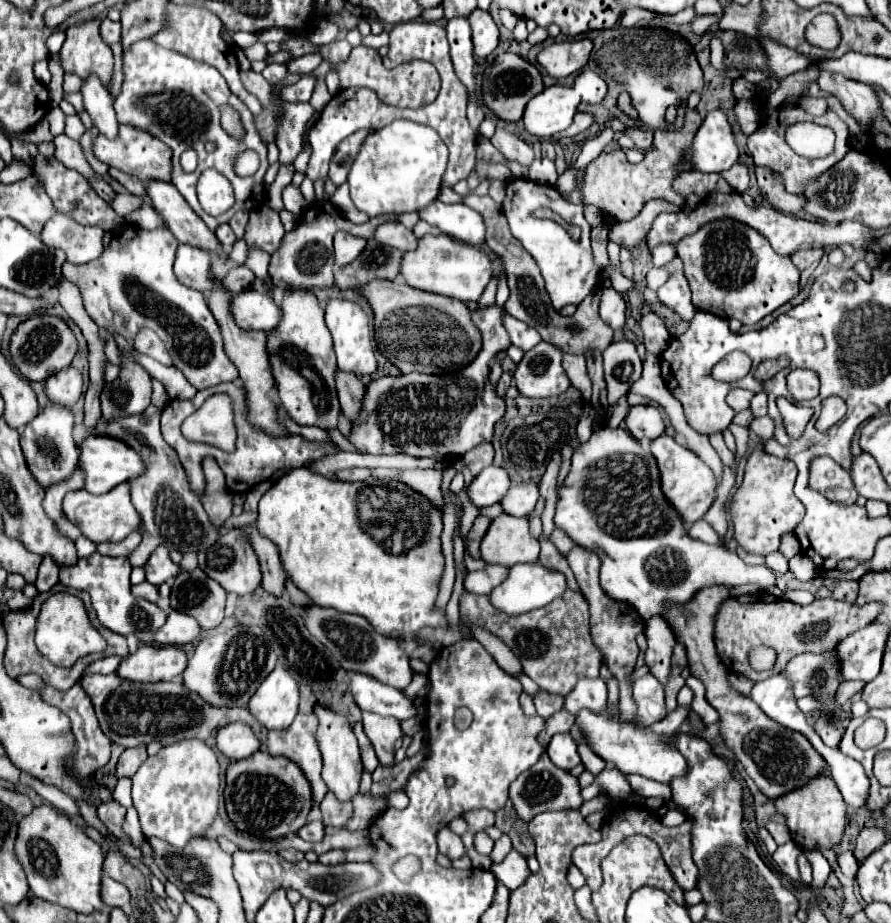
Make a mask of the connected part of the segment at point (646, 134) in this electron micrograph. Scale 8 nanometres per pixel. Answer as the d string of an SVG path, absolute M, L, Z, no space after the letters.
M629 128L625 130L625 134L629 134L635 142L637 148L647 150L653 144L653 130L643 130L643 128Z

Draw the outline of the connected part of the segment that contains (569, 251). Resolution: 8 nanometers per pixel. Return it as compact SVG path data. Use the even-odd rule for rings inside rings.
M511 178L507 182L507 194L503 200L503 214L507 218L507 224L511 228L511 234L519 238L521 246L535 258L537 266L541 268L541 274L545 278L545 288L549 292L551 304L555 310L563 308L565 304L579 304L593 288L599 284L599 270L593 264L591 256L591 246L589 246L589 236L591 236L591 226L583 216L583 206L581 204L571 204L567 202L553 186L543 186L529 182L525 178ZM537 208L551 208L553 212L559 212L559 216L569 222L577 224L581 228L581 240L575 242L563 226L559 226L553 220L539 220L533 216L533 210Z

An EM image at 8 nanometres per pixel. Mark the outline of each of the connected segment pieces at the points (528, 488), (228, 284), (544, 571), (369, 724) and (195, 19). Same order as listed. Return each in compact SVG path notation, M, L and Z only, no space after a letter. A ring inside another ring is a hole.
M521 482L513 484L503 498L503 510L511 516L529 516L535 510L535 504L539 502L541 492L537 482Z
M235 266L223 278L223 286L227 290L231 290L231 294L239 294L239 292L243 292L243 290L247 290L247 288L253 286L255 276L251 276L251 274L253 272L247 266Z
M533 562L533 564L511 566L507 580L503 584L499 584L499 588L495 588L489 594L489 598L491 598L491 604L495 608L499 608L501 612L507 612L509 616L519 616L523 612L547 606L549 602L559 598L565 590L567 590L567 580L565 580L565 574L561 570L543 566L541 562Z
M363 712L365 734L369 736L377 758L381 764L393 764L393 744L403 736L399 720L393 716L379 716L373 712Z
M167 4L167 10L169 14L175 14L179 12L179 18L169 18L167 20L167 26L153 38L155 42L159 42L161 46L167 46L171 50L177 50L179 54L185 54L189 58L195 58L195 60L201 60L201 62L207 62L211 66L215 66L223 78L227 80L227 86L229 90L239 96L239 100L243 100L243 104L253 112L253 114L259 114L261 112L261 104L257 100L257 96L253 96L251 92L247 92L241 84L241 78L239 78L239 64L237 64L237 58L235 54L227 48L227 44L223 42L221 38L221 22L219 18L213 14L213 12L207 12L205 8L193 8L193 6L183 6L183 8L173 8L177 4Z

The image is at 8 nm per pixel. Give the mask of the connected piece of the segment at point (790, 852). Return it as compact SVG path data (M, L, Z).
M787 842L787 844L779 846L777 852L773 854L773 860L781 868L781 872L785 872L795 882L801 882L801 874L799 874L799 866L797 866L799 854L801 854L801 848L795 842Z

